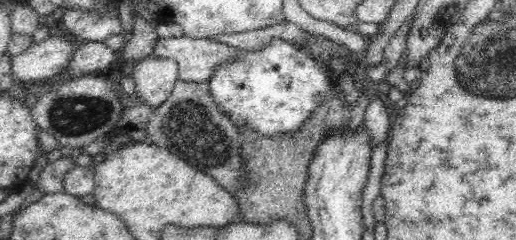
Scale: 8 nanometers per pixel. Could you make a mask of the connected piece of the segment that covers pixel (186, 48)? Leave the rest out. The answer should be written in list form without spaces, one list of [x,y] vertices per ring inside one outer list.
[[[183,36],[182,38],[158,38],[153,48],[153,57],[166,59],[167,57],[175,60],[177,63],[177,76],[183,82],[199,83],[207,80],[211,76],[211,70],[215,68],[215,64],[223,62],[225,58],[229,58],[236,48],[231,48],[225,44],[214,42],[213,40],[201,38],[191,39]]]

